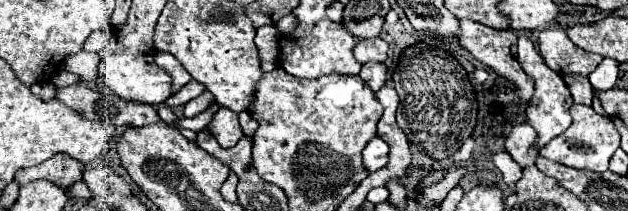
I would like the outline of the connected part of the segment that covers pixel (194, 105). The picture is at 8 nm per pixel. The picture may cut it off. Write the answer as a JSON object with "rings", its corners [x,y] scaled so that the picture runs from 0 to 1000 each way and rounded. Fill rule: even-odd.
{"rings":[[[325,427],[315,464],[303,474],[303,483],[293,502],[293,550],[296,550],[296,559],[306,559],[306,550],[325,531],[325,521],[328,521],[328,483],[341,483],[341,455],[338,455],[334,427]]]}

